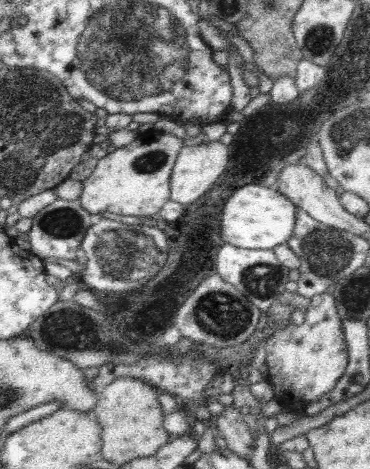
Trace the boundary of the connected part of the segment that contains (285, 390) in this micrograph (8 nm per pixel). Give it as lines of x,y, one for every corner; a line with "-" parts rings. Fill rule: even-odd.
314,295
305,312
304,323
288,323
286,327
280,327
280,331
268,336
265,346
266,380
273,387
275,398
284,407
301,413
310,402
323,398
325,393
334,389
348,365
348,344
344,340
342,321
333,295

